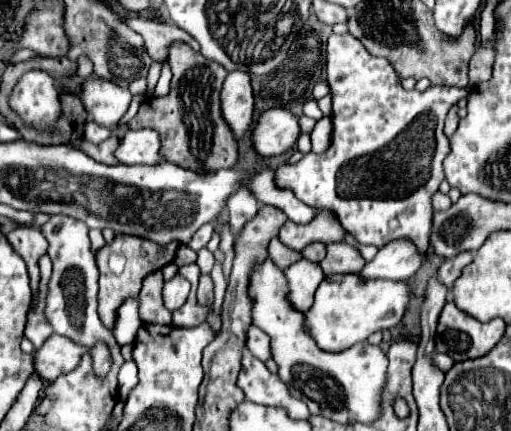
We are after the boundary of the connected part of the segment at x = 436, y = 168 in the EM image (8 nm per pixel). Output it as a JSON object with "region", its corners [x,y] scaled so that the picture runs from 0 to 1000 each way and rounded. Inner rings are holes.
{"region":[[[646,81],[642,90],[642,197],[650,216],[650,332],[634,355],[603,355],[591,374],[544,383],[536,425],[548,439],[568,439],[591,471],[614,485],[658,494],[665,522],[708,568],[751,573],[771,555],[798,555],[838,587],[838,550],[845,522],[841,457],[857,443],[869,415],[865,374],[877,360],[877,318],[869,313],[869,271],[877,253],[916,220],[916,206],[896,202],[838,202],[834,211],[795,211],[783,202],[783,179],[751,132],[728,132],[712,104],[677,81]]]}

